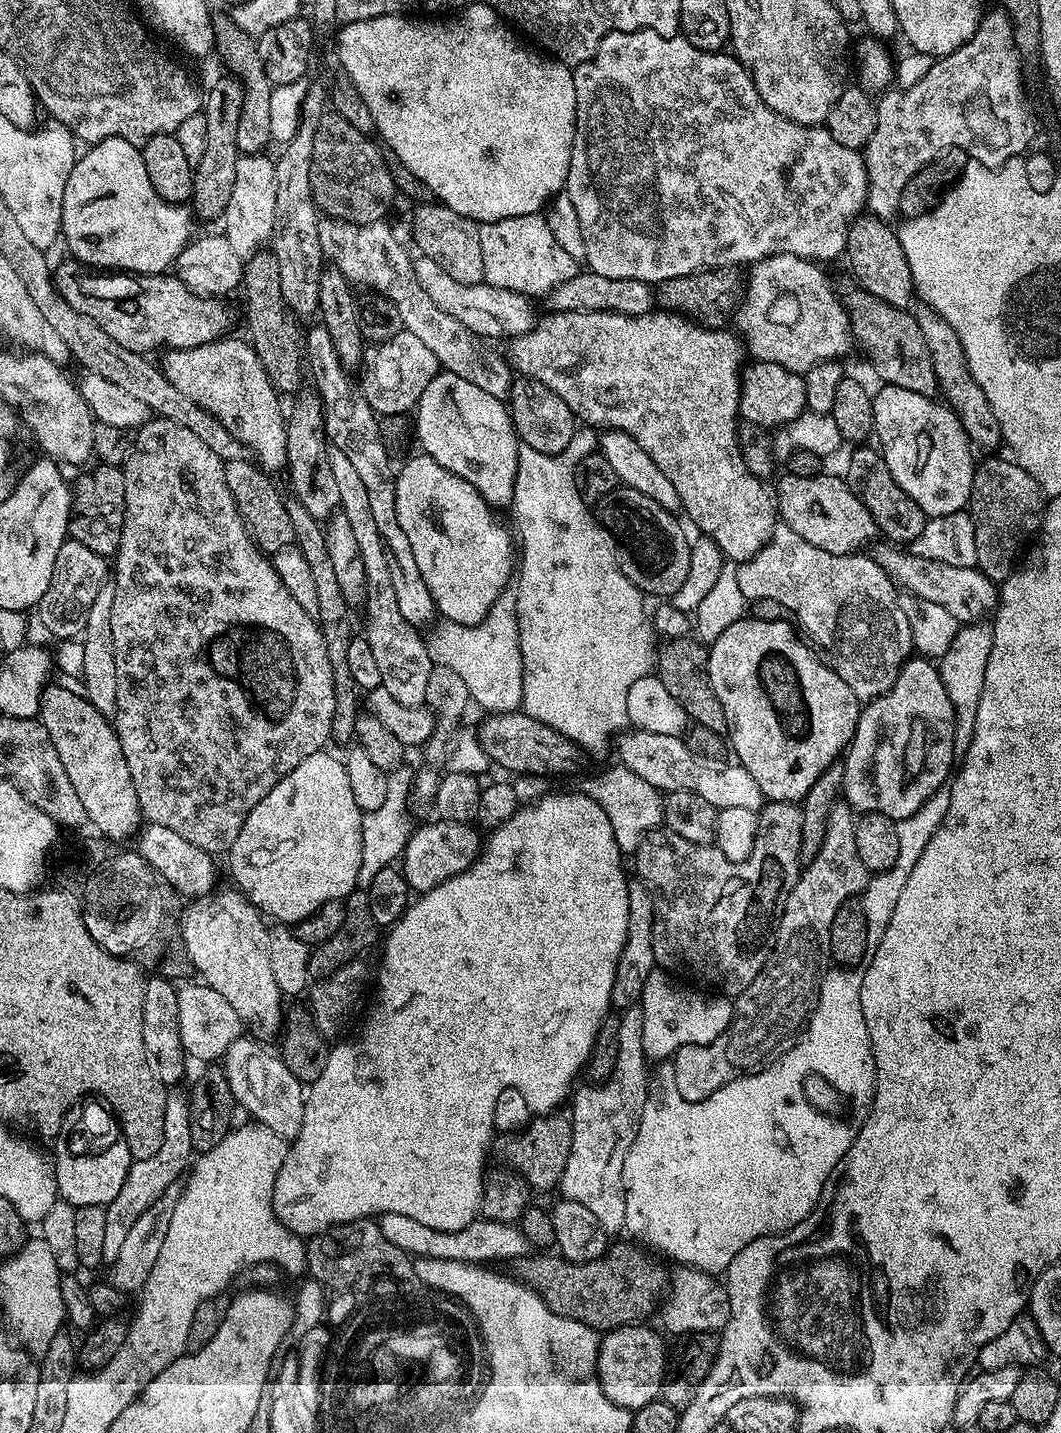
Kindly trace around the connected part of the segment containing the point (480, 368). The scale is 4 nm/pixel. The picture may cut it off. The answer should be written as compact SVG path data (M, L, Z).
M324 218L319 221L317 230L323 259L331 267L337 268L348 279L349 284L353 286L361 284L362 287L368 288L364 290L371 290L377 296L390 298L390 302L394 302L394 306L398 309L398 314L402 314L404 331L414 334L429 350L433 351L443 371L453 372L458 378L464 378L466 381L474 383L479 389L486 390L494 398L503 402L507 401L508 391L511 390L514 379L512 365L501 353L499 356L488 345L491 343L485 342L470 330L466 330L466 326L462 326L462 322L458 322L458 318L446 314L446 310L441 310L438 302L434 302L434 298L430 298L430 294L426 294L426 290L422 290L422 282L418 282L418 278L414 274L413 257L408 256L407 250L400 245L399 238L392 233L392 228L388 222L380 220L370 222L369 225L356 225L354 222Z

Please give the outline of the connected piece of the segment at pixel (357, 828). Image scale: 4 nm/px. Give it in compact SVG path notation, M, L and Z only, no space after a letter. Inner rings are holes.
M321 750L310 754L310 758L302 758L302 762L298 762L298 766L294 766L294 770L290 770L290 774L282 777L265 794L262 802L258 802L258 806L254 806L254 810L250 810L250 814L238 834L238 838L234 838L234 846L232 847L232 851L227 853L226 860L228 860L229 866L232 867L232 876L236 879L233 880L235 887L239 888L248 897L248 901L265 917L271 918L273 916L276 919L273 921L279 922L284 926L297 925L300 921L314 915L326 902L343 901L351 892L357 891L356 878L362 864L363 821L364 817L360 811L358 802L354 802L354 794L350 791L350 777L346 775L346 766L343 759L339 755L337 757L331 756L328 750Z

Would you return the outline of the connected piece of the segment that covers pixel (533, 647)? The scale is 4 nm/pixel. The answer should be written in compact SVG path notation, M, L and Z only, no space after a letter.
M588 426L573 432L570 446L556 456L520 444L510 505L519 543L524 543L524 549L518 552L518 579L514 584L524 671L522 711L530 718L538 718L538 722L546 722L546 726L570 738L585 753L602 751L608 739L610 744L613 737L629 727L626 694L630 694L630 686L638 678L649 675L654 668L654 629L650 608L644 605L645 593L622 574L615 540L600 527L580 496L580 463L597 448L597 433Z

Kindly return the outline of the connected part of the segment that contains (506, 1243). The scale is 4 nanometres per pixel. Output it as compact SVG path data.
M389 1212L380 1213L378 1223L386 1242L398 1246L398 1250L408 1253L412 1258L449 1260L484 1266L492 1262L488 1260L511 1262L529 1255L530 1252L530 1246L516 1224L478 1218L470 1222L470 1226L462 1226L462 1230L434 1230L430 1226L422 1226L422 1222L414 1222L414 1218L406 1218L406 1214Z

